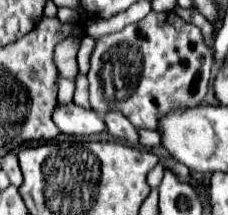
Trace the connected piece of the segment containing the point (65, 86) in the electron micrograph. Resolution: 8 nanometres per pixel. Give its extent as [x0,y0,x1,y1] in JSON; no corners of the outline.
[59,77,75,103]

